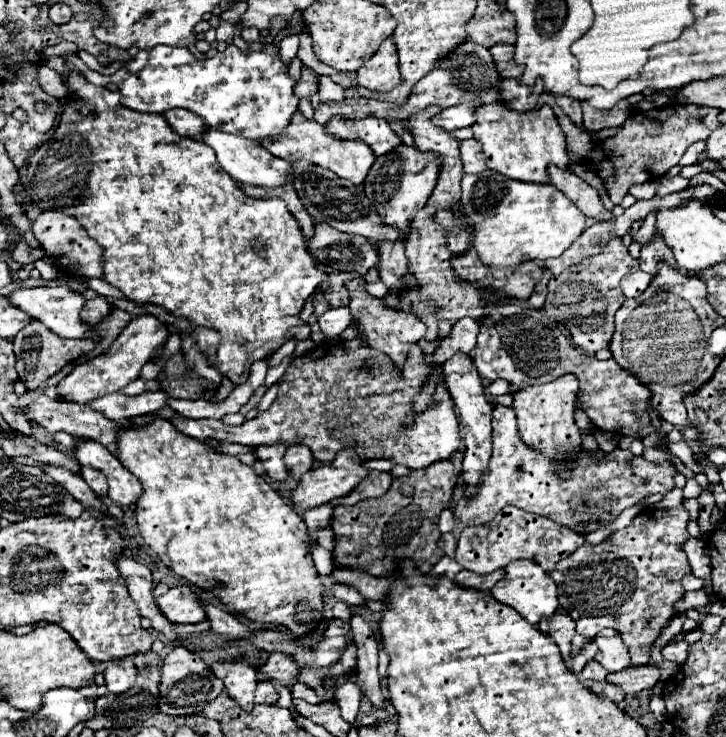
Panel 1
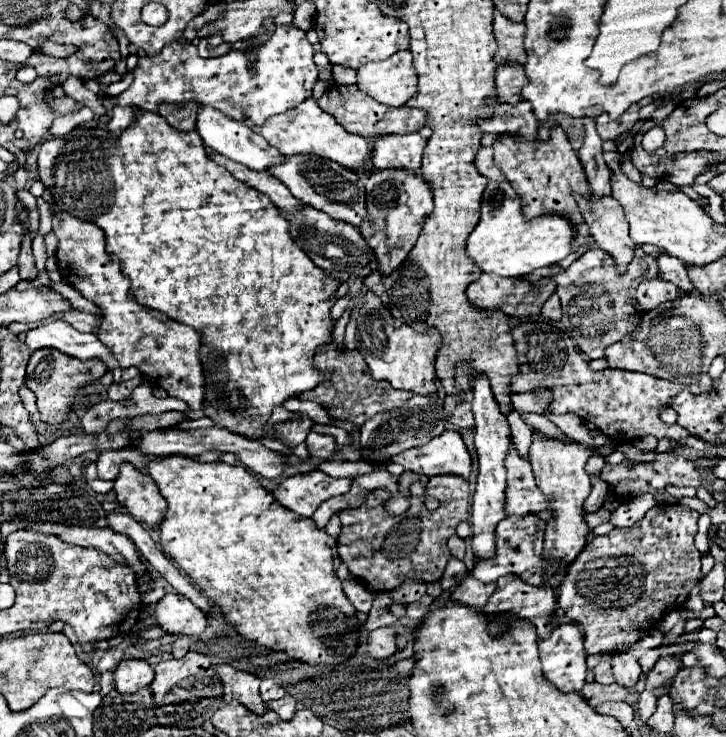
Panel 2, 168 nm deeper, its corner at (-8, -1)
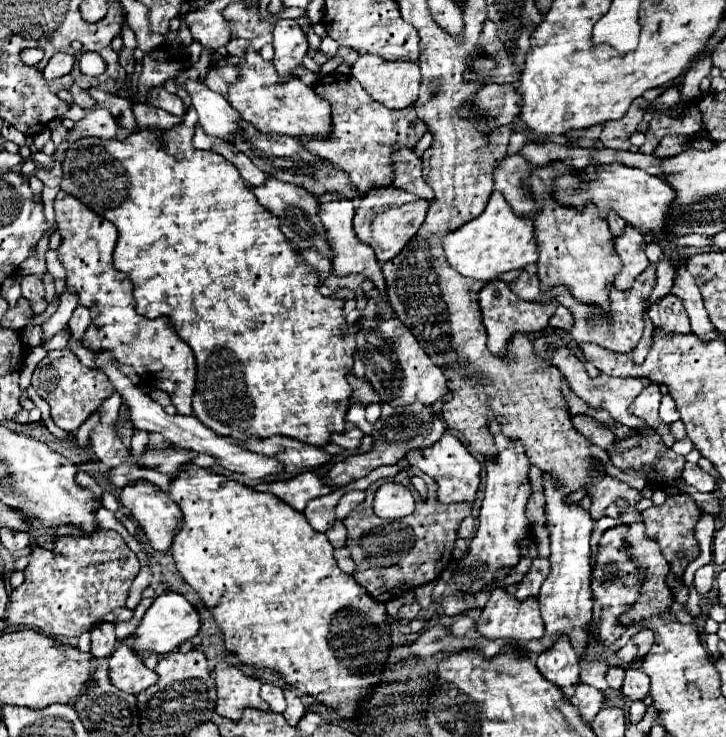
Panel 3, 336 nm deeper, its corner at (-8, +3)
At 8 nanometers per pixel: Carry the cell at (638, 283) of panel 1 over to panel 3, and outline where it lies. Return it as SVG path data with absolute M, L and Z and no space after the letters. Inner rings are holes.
M672 293L662 297L658 303L652 303L648 307L648 317L664 333L688 333L690 331L686 307L684 307L682 299L678 299Z

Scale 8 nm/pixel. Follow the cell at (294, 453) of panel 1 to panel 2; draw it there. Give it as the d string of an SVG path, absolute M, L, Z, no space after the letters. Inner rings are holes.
M314 431L308 435L306 445L310 449L310 455L318 457L318 459L332 459L332 455L338 449L336 439L332 435L320 435L320 433L314 433Z

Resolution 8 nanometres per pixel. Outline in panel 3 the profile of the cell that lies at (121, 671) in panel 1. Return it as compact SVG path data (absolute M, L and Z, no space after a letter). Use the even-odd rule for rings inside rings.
M126 643L118 645L116 651L108 657L108 669L110 669L110 681L118 689L134 695L158 681L156 671L148 669L136 655L136 651L132 651L132 647Z

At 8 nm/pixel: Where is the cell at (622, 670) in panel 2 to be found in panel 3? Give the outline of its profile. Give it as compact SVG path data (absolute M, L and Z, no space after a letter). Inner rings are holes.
M628 665L626 667L626 675L624 675L624 685L622 685L622 693L630 699L644 699L650 691L650 679L648 675L644 675L644 671L640 671L640 667Z

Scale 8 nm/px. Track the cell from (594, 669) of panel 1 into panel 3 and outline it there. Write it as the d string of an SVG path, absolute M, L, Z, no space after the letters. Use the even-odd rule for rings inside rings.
M610 667L606 671L606 681L608 681L608 685L610 685L612 691L620 691L622 679L624 679L624 669L622 667Z

